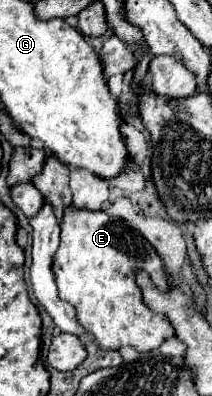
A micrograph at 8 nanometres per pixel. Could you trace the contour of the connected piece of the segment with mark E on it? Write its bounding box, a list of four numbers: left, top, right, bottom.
[52,207,174,353]

